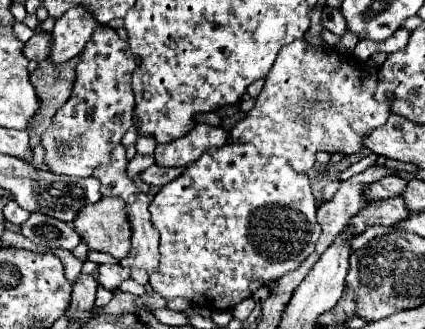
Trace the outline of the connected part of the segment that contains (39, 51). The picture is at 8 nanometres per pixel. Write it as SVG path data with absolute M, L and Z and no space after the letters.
M34 33L34 37L24 43L22 53L28 61L38 61L40 63L50 53L50 35L48 33Z

